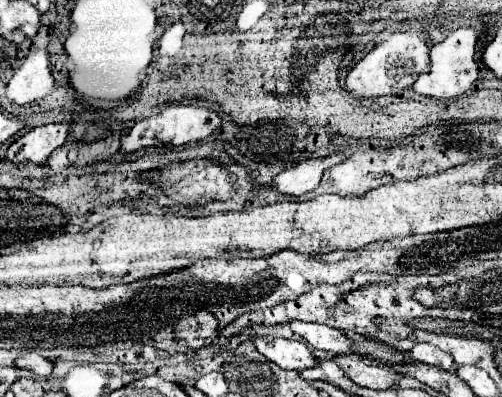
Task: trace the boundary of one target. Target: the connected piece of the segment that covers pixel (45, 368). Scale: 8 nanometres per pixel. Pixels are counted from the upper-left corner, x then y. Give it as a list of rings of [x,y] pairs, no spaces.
[[[28,352],[28,354],[20,356],[20,358],[16,360],[16,366],[28,368],[28,370],[32,370],[32,372],[36,372],[38,376],[44,376],[44,378],[48,378],[48,376],[52,374],[52,362],[46,360],[46,358],[42,358],[42,356],[36,354],[36,352]]]

